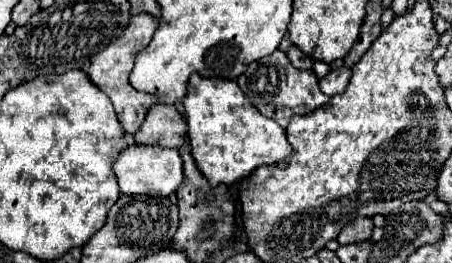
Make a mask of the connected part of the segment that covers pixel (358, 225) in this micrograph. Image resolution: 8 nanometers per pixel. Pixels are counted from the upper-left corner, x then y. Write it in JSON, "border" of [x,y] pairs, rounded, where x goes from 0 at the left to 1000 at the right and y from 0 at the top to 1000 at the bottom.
{"border":[[[792,821],[792,837],[779,837],[774,852],[765,852],[765,867],[757,867],[757,882],[743,913],[752,928],[779,928],[792,913],[814,913],[823,897],[823,875],[827,875],[823,829]]]}

